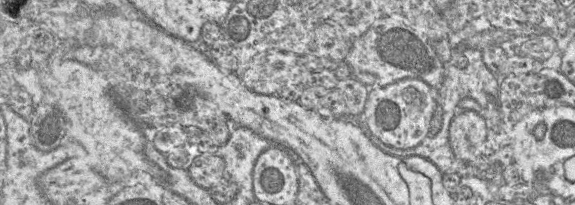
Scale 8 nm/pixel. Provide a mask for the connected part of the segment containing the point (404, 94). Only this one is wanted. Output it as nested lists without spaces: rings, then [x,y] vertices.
[[[405,78],[383,87],[370,88],[364,116],[371,133],[394,148],[416,147],[429,135],[432,117],[438,106],[436,91],[417,78]]]

